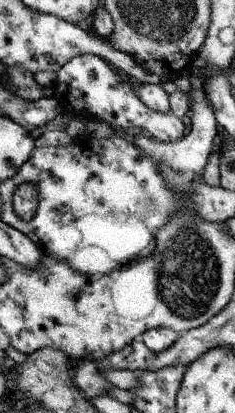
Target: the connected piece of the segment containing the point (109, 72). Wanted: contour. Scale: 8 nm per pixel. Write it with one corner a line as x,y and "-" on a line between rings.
93,54
77,56
56,73
53,97
56,98
64,112
73,113
79,118
105,121
109,126
125,131
131,127
137,127
137,129
147,131
154,139
165,143
175,143
185,137
186,127
181,119
173,112
157,113
149,109
135,90
134,81
128,79
115,67
111,69
101,56

